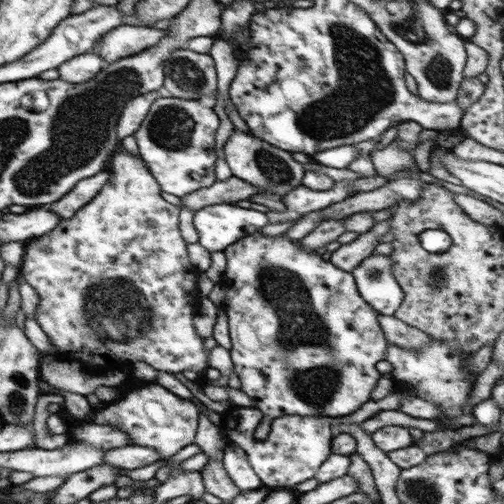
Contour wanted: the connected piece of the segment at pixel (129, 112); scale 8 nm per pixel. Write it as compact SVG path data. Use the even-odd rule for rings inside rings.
M158 91L147 92L129 100L119 114L116 130L118 138L133 135L150 110L151 104L160 98Z

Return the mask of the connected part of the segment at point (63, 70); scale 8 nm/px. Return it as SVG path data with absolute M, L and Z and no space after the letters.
M94 52L82 53L63 62L58 68L59 78L72 84L92 80L100 72L105 62Z

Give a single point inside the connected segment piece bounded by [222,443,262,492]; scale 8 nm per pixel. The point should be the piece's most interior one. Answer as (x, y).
(234, 459)

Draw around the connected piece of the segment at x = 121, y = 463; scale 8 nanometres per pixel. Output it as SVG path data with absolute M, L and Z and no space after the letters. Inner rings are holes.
M134 444L105 451L103 459L104 463L110 466L128 470L136 470L136 468L148 466L157 460L164 460L157 450Z

